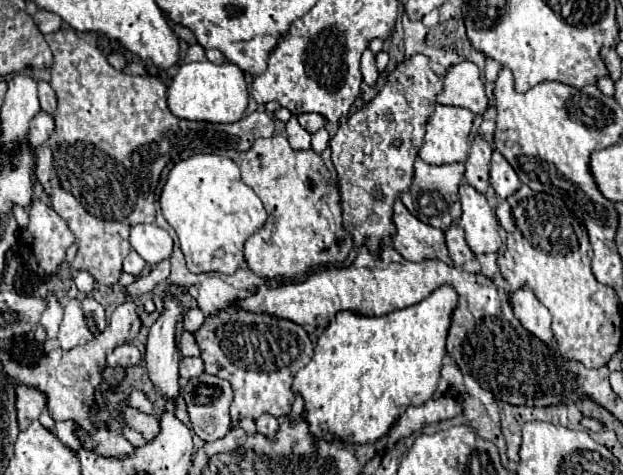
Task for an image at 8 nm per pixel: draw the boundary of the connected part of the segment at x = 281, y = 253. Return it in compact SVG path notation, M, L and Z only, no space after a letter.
M285 136L257 138L253 146L247 152L243 152L243 160L235 164L239 166L239 176L243 178L243 182L253 188L253 192L261 198L267 210L267 222L263 224L263 228L255 232L253 236L249 236L245 242L245 262L257 276L297 278L297 276L303 276L311 268L333 264L333 262L343 262L349 256L353 248L353 236L343 228L339 188L317 152L291 150Z

